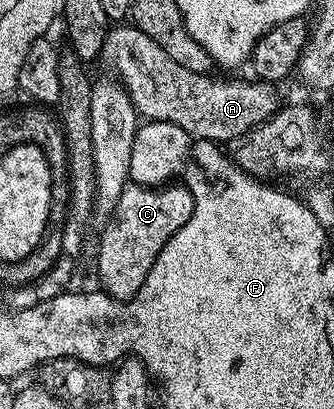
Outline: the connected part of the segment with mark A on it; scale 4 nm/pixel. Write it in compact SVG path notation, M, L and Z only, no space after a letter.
M127 23L110 28L100 58L116 72L113 73L125 86L138 116L147 121L178 124L194 138L211 140L218 145L231 143L251 128L268 122L281 105L274 84L258 79L225 82L209 75L192 73L191 69L172 60L147 33Z

